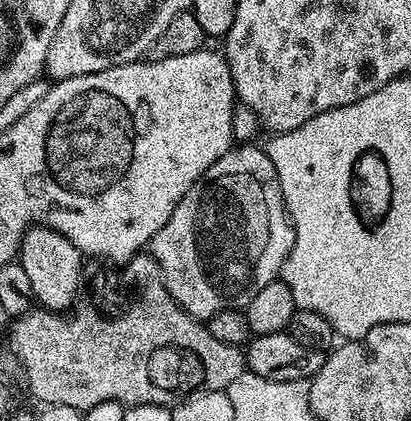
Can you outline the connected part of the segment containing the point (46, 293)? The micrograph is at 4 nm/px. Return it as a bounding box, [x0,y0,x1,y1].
[17,225,85,313]

